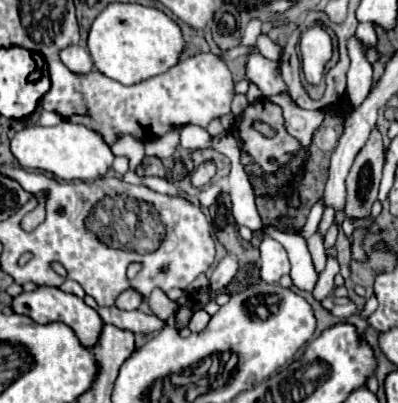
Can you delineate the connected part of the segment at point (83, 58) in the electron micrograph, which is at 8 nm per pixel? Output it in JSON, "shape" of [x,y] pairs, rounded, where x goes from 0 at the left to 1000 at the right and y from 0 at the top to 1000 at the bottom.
{"shape":[[[196,112],[161,117],[161,127],[151,127],[151,151],[191,186],[216,186],[236,171],[226,132]]]}

